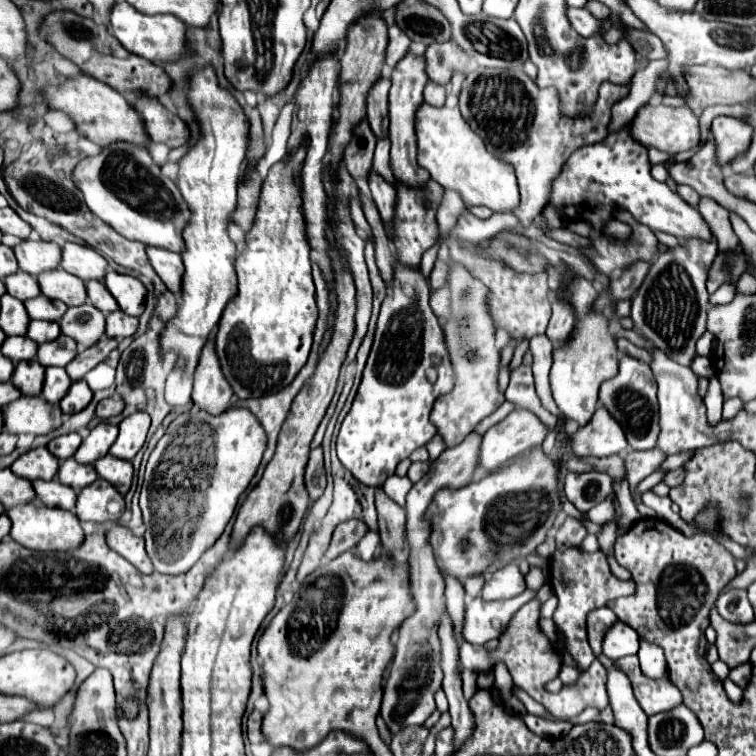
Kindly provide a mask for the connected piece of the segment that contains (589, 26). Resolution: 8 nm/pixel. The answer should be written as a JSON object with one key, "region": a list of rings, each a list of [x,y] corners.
{"region":[[[567,7],[567,19],[581,37],[589,37],[601,29],[601,21],[597,21],[585,7],[583,9]]]}

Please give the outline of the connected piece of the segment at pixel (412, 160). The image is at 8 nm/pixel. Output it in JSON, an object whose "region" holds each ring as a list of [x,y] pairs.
{"region":[[[407,53],[397,67],[393,69],[391,75],[391,91],[389,91],[389,117],[391,117],[391,125],[389,125],[389,137],[391,137],[391,169],[395,173],[395,177],[411,187],[421,187],[427,179],[429,173],[419,167],[417,163],[417,135],[415,135],[415,117],[417,117],[417,109],[423,103],[423,87],[427,83],[427,75],[425,75],[425,67],[423,67],[423,57],[411,55]]]}

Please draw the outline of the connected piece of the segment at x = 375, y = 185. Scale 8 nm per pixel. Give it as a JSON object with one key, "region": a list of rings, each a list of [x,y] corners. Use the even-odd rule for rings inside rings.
{"region":[[[371,171],[369,177],[369,189],[371,189],[371,195],[373,195],[373,201],[383,217],[383,223],[385,223],[385,229],[389,231],[389,225],[391,225],[391,217],[393,217],[393,205],[395,205],[395,189],[391,183],[387,183],[379,173]]]}

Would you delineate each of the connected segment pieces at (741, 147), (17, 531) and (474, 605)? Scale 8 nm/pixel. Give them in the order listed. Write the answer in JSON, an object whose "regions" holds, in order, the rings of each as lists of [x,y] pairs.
{"regions":[[[[715,117],[711,129],[717,143],[717,161],[721,165],[727,165],[735,155],[743,153],[753,135],[751,125],[735,117]]],[[[23,503],[17,507],[11,507],[5,511],[5,515],[11,519],[11,539],[17,541],[19,545],[27,547],[27,549],[35,549],[35,551],[69,551],[75,549],[83,543],[83,529],[79,519],[65,509],[59,507],[45,507],[45,505],[35,505],[31,503]]],[[[529,591],[505,601],[483,601],[481,597],[475,597],[465,605],[465,623],[461,629],[463,639],[473,645],[485,645],[491,639],[497,639],[513,613],[529,599],[533,599],[529,597]]]]}

